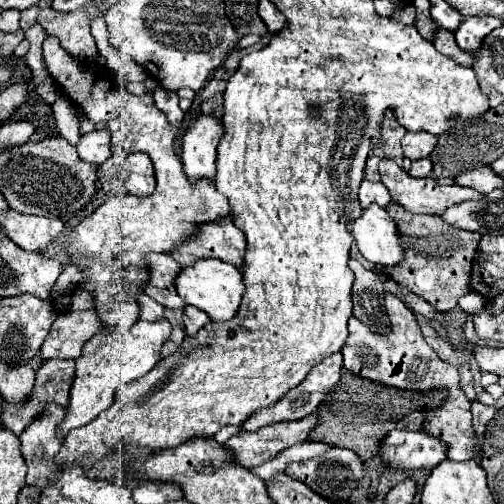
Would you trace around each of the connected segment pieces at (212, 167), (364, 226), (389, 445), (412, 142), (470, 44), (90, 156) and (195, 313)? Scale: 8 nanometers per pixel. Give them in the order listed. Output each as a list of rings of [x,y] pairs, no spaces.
[[[198,115],[180,139],[184,169],[192,181],[216,175],[216,147],[224,135],[222,121],[214,115]]]
[[[372,205],[364,209],[362,215],[348,227],[364,259],[380,267],[394,267],[402,263],[404,247],[398,235],[398,227],[384,209]]]
[[[394,429],[382,443],[380,453],[392,467],[402,469],[434,469],[446,459],[446,443],[424,431],[398,431]]]
[[[416,131],[416,133],[406,133],[406,137],[402,139],[402,147],[404,147],[404,155],[412,161],[428,157],[432,153],[432,149],[436,147],[438,137],[430,135],[426,131]]]
[[[464,17],[456,31],[456,43],[462,51],[476,55],[482,47],[482,39],[500,25],[496,17]]]
[[[100,129],[82,135],[76,149],[82,161],[88,161],[92,165],[102,165],[110,157],[110,131]]]
[[[188,305],[188,307],[184,309],[182,319],[184,319],[186,335],[190,335],[190,337],[192,337],[192,335],[196,335],[196,333],[198,333],[198,329],[202,329],[206,323],[210,323],[210,317],[208,317],[204,311],[200,311],[200,309],[192,307],[192,305]]]

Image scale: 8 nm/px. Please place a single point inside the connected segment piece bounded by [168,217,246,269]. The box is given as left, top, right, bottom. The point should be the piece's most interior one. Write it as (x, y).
(222, 240)

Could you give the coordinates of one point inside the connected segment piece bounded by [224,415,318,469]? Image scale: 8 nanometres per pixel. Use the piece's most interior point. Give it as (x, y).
(248, 449)

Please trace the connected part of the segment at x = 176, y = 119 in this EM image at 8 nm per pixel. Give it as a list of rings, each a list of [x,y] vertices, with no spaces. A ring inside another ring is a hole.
[[[156,87],[154,93],[152,93],[152,97],[156,101],[156,107],[168,115],[170,123],[180,123],[184,119],[182,109],[178,107],[178,95],[176,95],[176,91],[166,91],[164,87]]]

